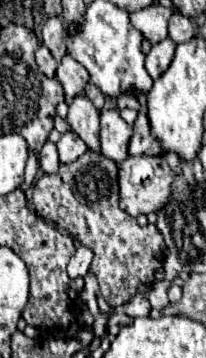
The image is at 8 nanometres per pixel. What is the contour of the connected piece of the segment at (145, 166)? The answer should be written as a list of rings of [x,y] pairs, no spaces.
[[[162,155],[128,157],[126,161],[120,163],[120,207],[132,217],[158,213],[170,201],[172,183],[174,183],[174,171],[168,167]]]

